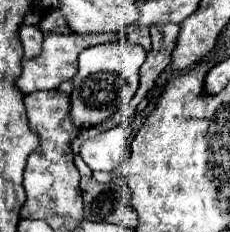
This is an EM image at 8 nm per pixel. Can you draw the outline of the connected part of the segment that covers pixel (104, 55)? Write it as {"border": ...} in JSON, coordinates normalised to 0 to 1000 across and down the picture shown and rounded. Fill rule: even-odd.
{"border":[[[487,177],[365,211],[339,246],[348,297],[313,341],[313,530],[339,556],[409,547],[487,504],[539,444],[557,444],[600,384],[600,297],[617,289],[626,254],[635,211],[617,194],[574,194],[557,177]]]}

